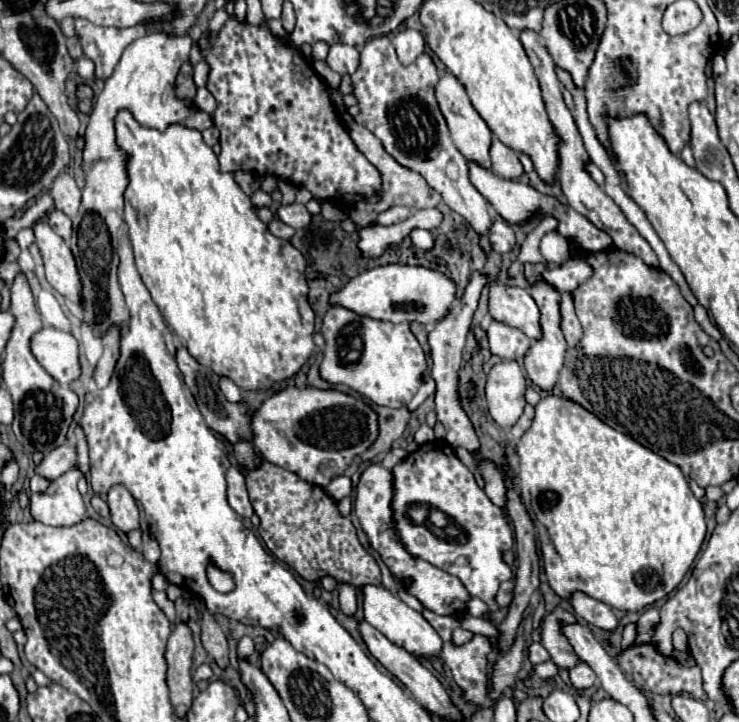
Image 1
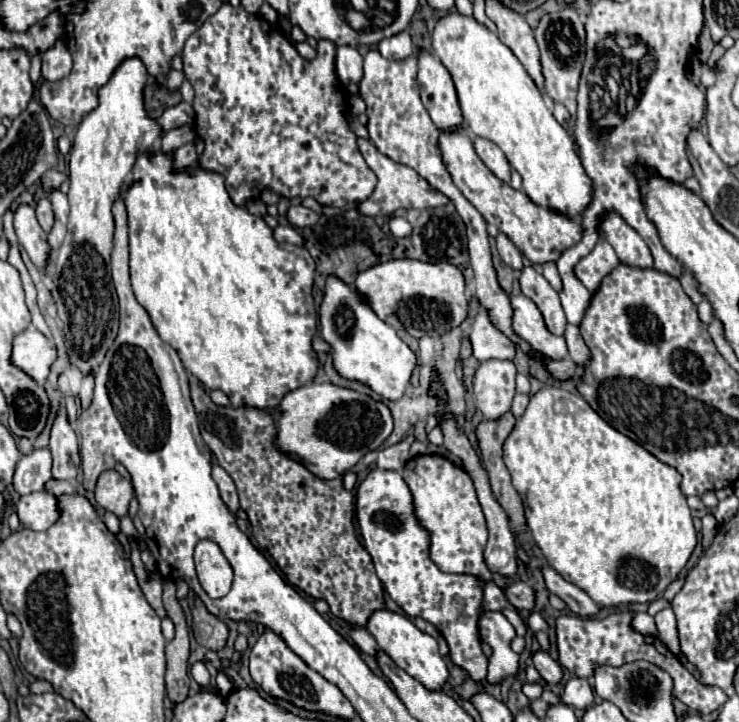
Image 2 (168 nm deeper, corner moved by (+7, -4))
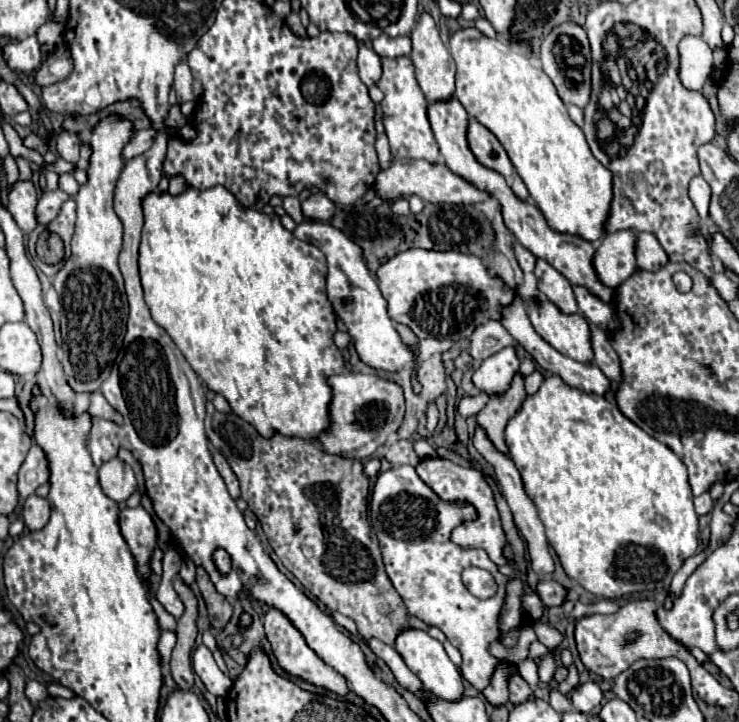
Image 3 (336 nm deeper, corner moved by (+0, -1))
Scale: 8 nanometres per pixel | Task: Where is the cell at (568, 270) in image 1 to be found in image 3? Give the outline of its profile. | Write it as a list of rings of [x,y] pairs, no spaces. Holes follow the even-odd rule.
[[[631,229],[607,233],[601,239],[599,249],[595,251],[593,265],[597,277],[607,287],[619,287],[625,279],[629,279],[637,271],[635,245],[637,245],[637,233]]]

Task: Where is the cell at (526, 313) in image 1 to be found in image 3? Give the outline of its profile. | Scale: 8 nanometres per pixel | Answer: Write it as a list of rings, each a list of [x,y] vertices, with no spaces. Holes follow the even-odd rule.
[[[543,297],[543,301],[527,307],[527,315],[533,329],[559,353],[581,363],[593,363],[591,329],[581,313],[567,315]]]

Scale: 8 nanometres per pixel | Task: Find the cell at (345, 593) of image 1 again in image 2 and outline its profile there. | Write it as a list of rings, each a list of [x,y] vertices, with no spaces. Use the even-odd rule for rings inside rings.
[[[354,626],[350,632],[350,638],[354,640],[354,644],[362,650],[362,652],[366,652],[366,654],[376,654],[376,650],[378,650],[378,646],[376,646],[376,640],[374,640],[374,636],[366,630],[366,628],[360,628],[360,626]]]

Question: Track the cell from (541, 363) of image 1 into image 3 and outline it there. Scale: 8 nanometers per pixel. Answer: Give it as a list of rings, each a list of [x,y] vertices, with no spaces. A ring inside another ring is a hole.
[[[539,259],[535,267],[535,277],[539,281],[539,293],[545,295],[549,301],[553,301],[557,307],[561,307],[561,311],[565,313],[579,311],[571,283],[555,267]]]

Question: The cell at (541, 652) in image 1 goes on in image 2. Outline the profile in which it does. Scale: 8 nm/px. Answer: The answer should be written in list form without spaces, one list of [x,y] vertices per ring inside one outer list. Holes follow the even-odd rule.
[[[542,650],[534,652],[532,662],[534,662],[536,670],[540,672],[540,676],[542,676],[548,684],[558,684],[558,682],[562,680],[562,668],[560,668],[560,664],[558,664],[556,660],[552,660],[546,652],[542,652]]]

